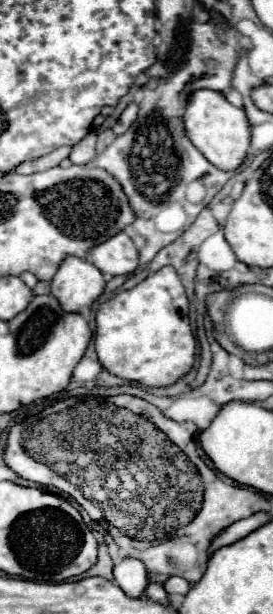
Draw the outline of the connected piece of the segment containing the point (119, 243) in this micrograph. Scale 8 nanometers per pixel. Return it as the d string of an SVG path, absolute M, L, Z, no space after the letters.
M125 231L93 247L89 251L87 261L93 263L103 275L109 275L109 277L131 275L139 265L137 249Z

